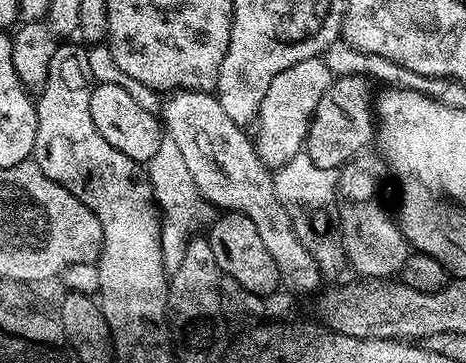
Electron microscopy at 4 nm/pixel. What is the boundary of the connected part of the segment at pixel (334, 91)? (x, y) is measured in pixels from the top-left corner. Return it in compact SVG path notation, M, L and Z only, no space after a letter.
M356 73L337 76L330 87L326 87L322 99L318 99L318 107L314 107L314 115L308 124L306 152L318 167L337 170L361 152L367 141L373 140L375 131L374 88L371 83Z

